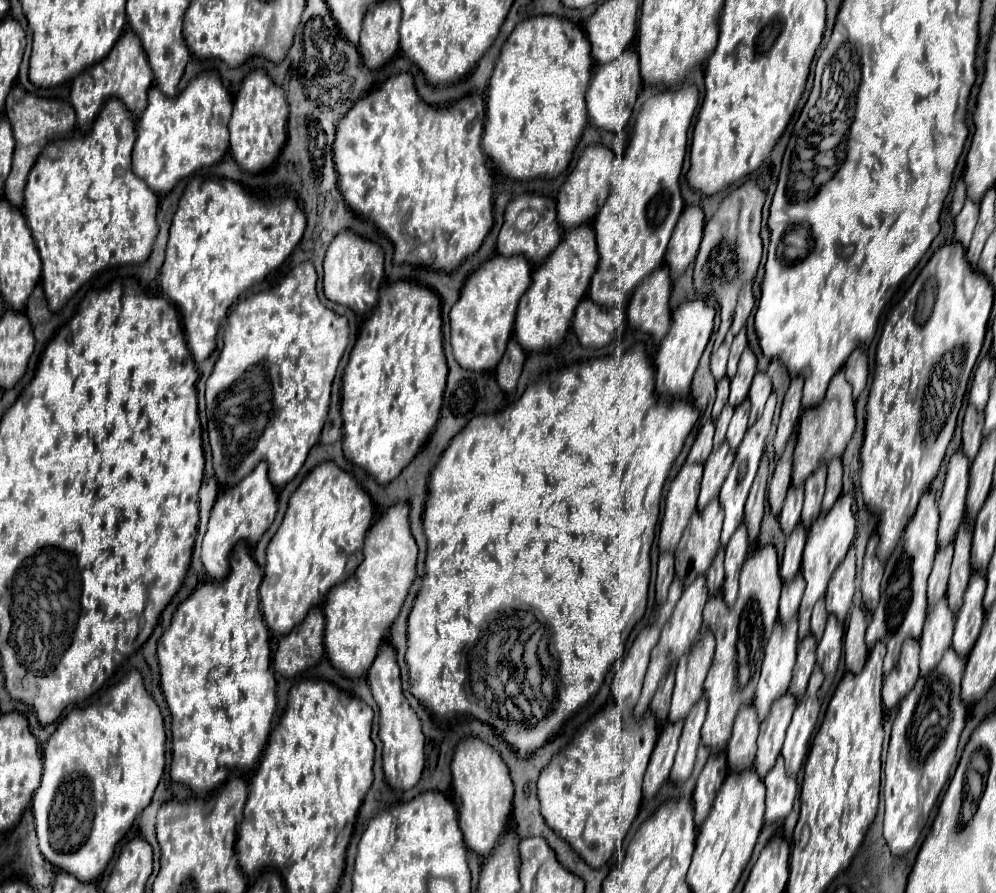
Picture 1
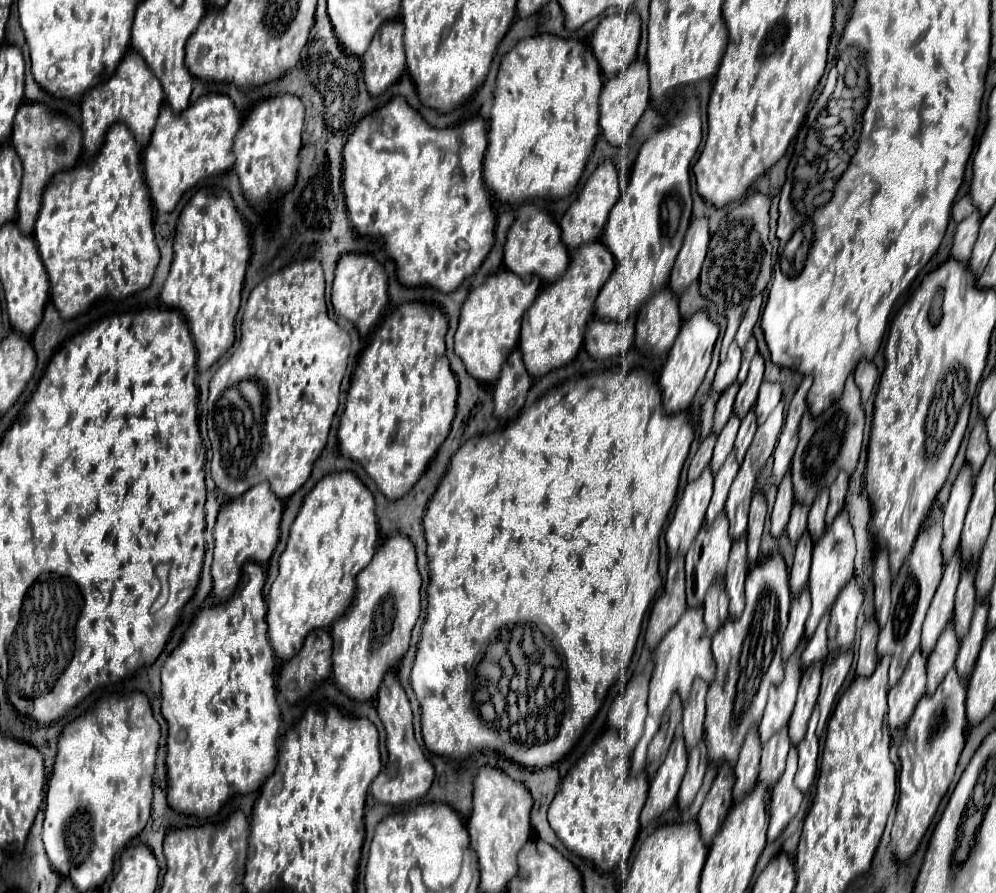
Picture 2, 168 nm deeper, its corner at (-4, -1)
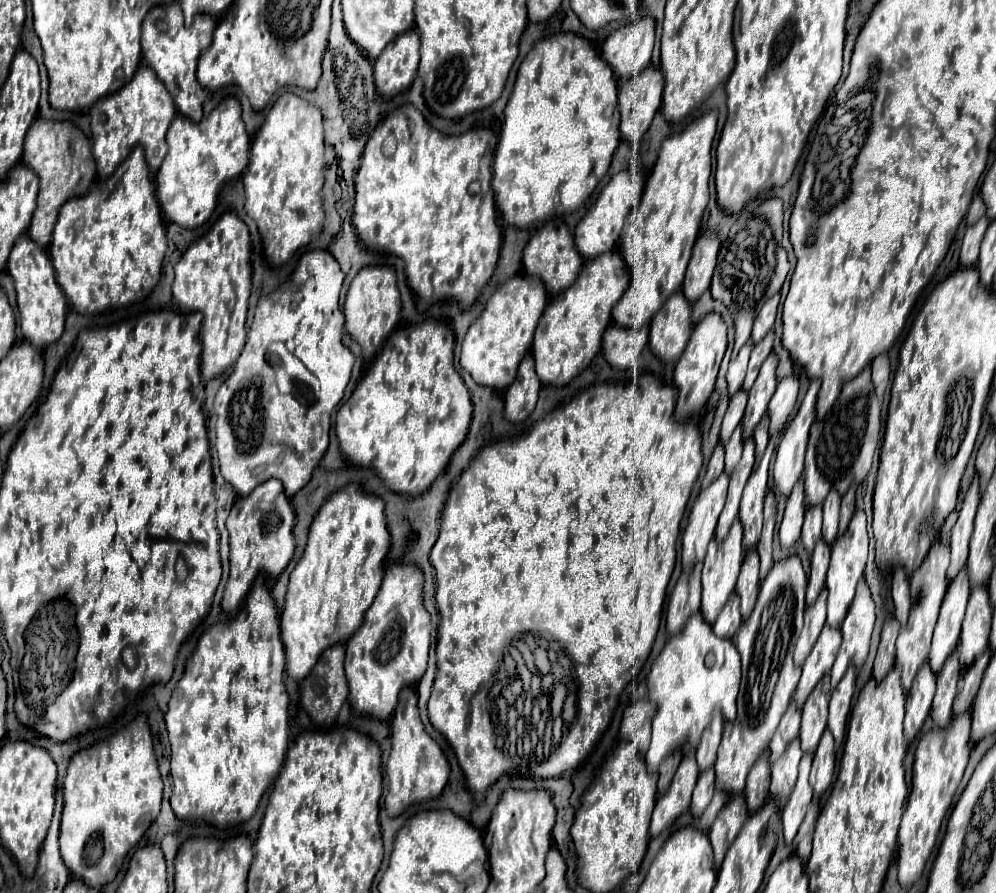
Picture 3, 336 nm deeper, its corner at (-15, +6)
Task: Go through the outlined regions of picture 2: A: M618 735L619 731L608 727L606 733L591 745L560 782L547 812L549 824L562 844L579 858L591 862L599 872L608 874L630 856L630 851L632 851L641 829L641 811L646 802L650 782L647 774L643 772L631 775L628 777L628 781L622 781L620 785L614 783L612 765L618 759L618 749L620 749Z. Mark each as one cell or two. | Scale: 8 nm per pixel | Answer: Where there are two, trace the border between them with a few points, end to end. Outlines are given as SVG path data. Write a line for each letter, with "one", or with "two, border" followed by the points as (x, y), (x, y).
A: one

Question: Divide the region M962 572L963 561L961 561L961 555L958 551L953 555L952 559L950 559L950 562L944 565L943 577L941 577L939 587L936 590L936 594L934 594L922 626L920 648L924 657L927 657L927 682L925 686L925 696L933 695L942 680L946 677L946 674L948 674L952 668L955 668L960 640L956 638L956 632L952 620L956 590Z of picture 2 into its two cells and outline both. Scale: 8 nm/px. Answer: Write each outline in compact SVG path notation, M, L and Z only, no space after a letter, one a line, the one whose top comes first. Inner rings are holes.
M958 551L950 559L950 562L944 565L943 577L941 577L922 626L920 648L924 657L929 657L929 654L932 654L933 646L938 642L940 634L944 631L945 626L948 626L948 623L953 620L956 590L962 572L963 561L961 561Z
M951 621L948 623L948 626L945 626L938 642L933 646L932 654L929 654L929 657L927 657L925 696L933 695L946 677L946 674L952 668L955 668L959 642L960 640L956 638L956 632Z

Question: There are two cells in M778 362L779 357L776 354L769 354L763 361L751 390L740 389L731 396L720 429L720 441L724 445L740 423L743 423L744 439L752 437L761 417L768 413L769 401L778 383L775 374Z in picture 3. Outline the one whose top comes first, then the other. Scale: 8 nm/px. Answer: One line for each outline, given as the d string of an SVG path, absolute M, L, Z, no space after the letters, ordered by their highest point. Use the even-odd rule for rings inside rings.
M769 354L758 372L757 378L751 390L748 390L748 401L744 417L742 418L744 439L752 437L754 428L761 417L768 413L768 405L778 383L776 368L779 357L776 354Z
M742 389L731 396L731 399L729 400L729 406L722 421L723 424L720 429L720 441L724 445L735 431L735 428L740 426L740 423L742 423L747 401L748 391Z

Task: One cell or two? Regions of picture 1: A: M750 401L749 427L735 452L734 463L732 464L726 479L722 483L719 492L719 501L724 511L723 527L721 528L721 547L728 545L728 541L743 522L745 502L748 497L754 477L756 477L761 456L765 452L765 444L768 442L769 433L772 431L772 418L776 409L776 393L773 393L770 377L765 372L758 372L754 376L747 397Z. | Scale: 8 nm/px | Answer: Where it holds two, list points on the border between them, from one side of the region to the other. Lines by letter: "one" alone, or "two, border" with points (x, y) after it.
A: two, border (772, 392), (768, 396), (761, 413), (750, 424)

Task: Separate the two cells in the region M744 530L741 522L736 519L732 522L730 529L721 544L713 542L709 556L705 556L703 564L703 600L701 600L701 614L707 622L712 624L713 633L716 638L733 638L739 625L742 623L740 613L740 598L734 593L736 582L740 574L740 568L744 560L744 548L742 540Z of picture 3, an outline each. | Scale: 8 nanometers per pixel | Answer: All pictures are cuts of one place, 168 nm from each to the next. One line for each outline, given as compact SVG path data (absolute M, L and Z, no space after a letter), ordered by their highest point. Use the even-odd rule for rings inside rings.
M736 519L732 522L730 529L721 544L713 542L709 556L705 556L705 564L703 564L703 600L701 600L701 614L706 618L707 622L714 624L715 619L719 615L719 611L727 603L727 599L734 593L736 582L740 574L740 568L744 560L744 548L742 540L744 538L744 530L741 522Z
M733 593L727 599L727 603L723 609L719 611L719 615L712 624L713 633L716 638L733 638L739 625L742 623L740 613L740 598L738 594Z

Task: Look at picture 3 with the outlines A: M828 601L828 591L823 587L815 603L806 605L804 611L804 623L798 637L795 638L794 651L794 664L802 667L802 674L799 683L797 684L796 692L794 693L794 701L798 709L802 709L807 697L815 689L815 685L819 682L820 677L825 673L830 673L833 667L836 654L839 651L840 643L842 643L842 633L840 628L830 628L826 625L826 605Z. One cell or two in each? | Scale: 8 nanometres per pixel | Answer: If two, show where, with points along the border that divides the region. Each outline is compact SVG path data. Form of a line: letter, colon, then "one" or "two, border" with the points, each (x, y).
A: two, border (825, 624), (810, 652), (803, 660), (802, 666)

